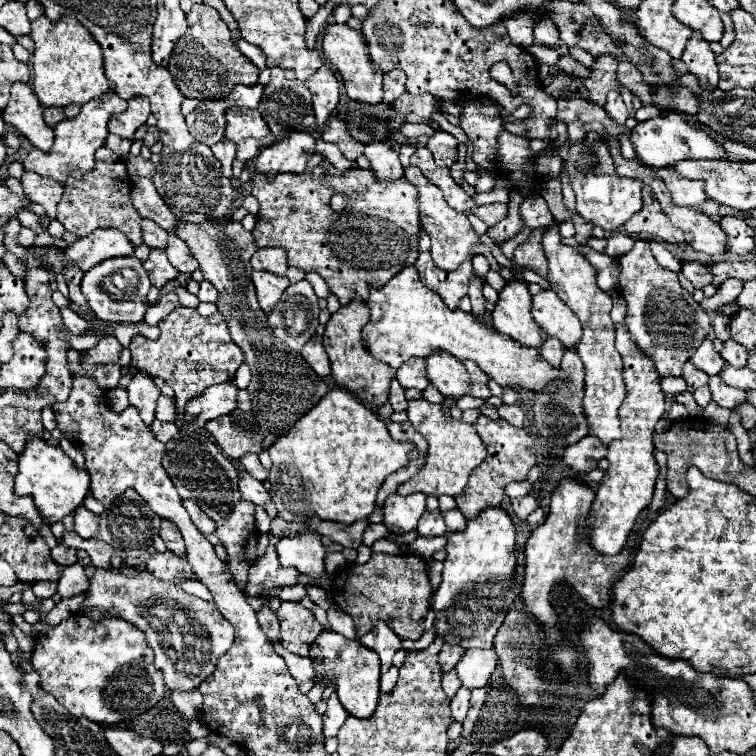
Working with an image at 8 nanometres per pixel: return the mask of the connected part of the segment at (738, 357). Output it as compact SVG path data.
M729 338L729 340L723 342L721 356L723 356L723 360L725 360L727 364L731 364L731 366L735 366L735 368L747 364L747 352L745 352L745 348L743 348L739 342L735 342L733 338Z

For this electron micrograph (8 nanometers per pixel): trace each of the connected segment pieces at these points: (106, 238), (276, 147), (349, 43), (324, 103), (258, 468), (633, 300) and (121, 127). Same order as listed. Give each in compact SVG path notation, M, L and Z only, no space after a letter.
M107 228L79 238L75 244L65 248L65 254L69 262L77 264L83 272L87 272L107 258L133 256L133 244L117 228Z
M307 132L289 134L281 142L275 142L269 148L265 148L255 158L255 172L269 178L285 172L305 172L305 164L313 156L313 142L315 138Z
M345 24L327 26L327 30L323 34L323 54L333 64L333 68L337 68L337 72L341 74L341 78L345 82L347 96L351 100L365 102L365 104L383 102L383 88L381 88L383 70L375 62L369 60L367 46L365 46L365 40L363 40L359 30L351 30Z
M321 66L315 76L311 76L305 86L313 94L313 110L317 124L327 124L331 112L339 104L339 82L335 72L329 66Z
M245 454L245 456L241 456L239 458L239 464L243 466L245 472L249 472L251 476L255 476L257 480L261 480L261 482L267 480L267 470L261 466L257 454Z
M635 240L631 252L619 258L619 288L627 300L625 324L629 336L653 360L661 376L681 376L683 364L711 334L711 316L679 284L677 272L663 268L651 254L649 240Z
M135 96L127 100L127 110L121 114L113 114L109 118L109 132L121 138L133 138L135 130L145 124L149 116L149 100L145 96Z

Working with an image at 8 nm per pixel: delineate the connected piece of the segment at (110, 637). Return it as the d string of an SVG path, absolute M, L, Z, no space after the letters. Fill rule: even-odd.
M83 612L71 614L69 618L59 622L55 628L51 628L45 636L39 636L35 640L31 662L33 662L33 668L39 672L43 690L47 694L55 696L59 704L65 706L73 716L85 716L99 724L117 724L123 720L133 720L141 716L143 712L147 712L149 708L153 708L155 704L159 704L163 696L167 694L163 672L153 666L153 650L147 646L143 632L121 618L91 620ZM141 684L145 688L143 700L139 692Z

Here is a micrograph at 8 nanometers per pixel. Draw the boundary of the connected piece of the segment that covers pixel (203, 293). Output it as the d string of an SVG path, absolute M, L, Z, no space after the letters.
M201 280L201 290L199 290L197 296L199 296L201 302L215 302L217 290L213 288L213 284L209 284L209 280Z

